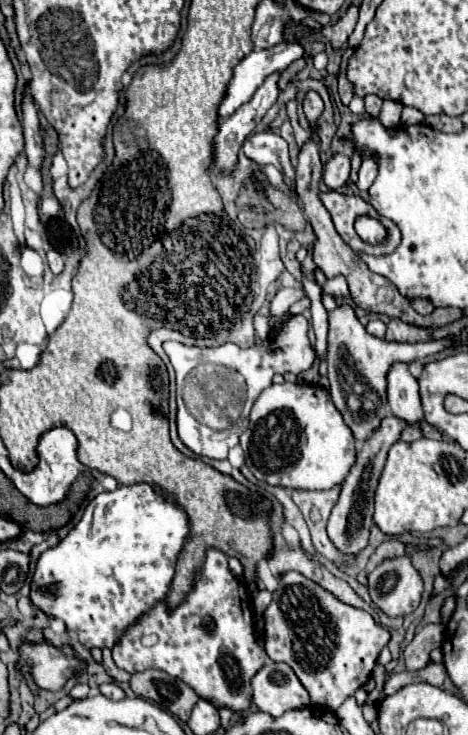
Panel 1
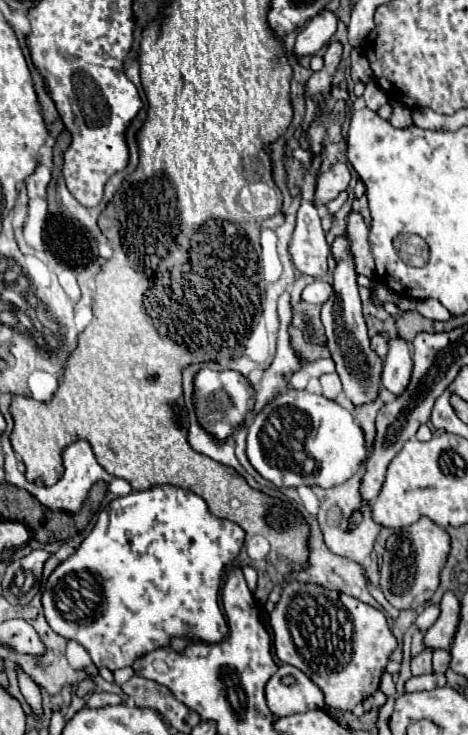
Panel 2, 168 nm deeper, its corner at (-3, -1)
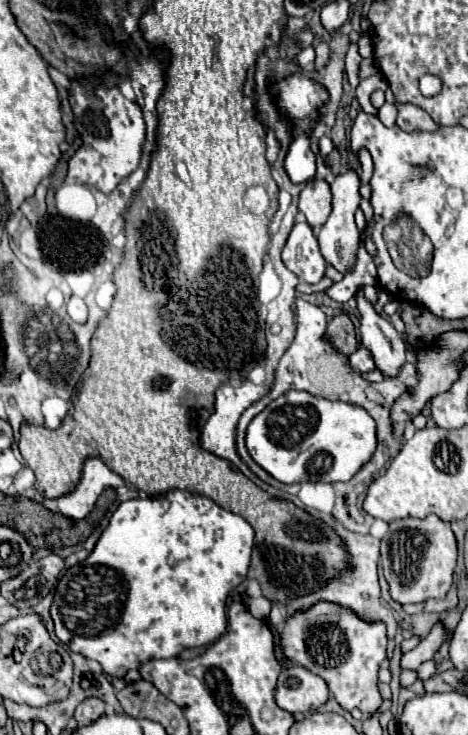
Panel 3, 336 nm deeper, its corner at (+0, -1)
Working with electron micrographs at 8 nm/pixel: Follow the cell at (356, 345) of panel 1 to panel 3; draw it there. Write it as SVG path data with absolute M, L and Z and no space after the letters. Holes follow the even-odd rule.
M346 169L340 175L334 177L334 181L330 183L332 189L332 213L326 221L326 225L318 231L318 243L320 243L320 253L326 259L326 263L330 263L332 267L336 267L340 273L346 273L354 267L356 261L356 249L358 249L358 237L360 231L354 223L354 213L360 205L360 177L354 169Z

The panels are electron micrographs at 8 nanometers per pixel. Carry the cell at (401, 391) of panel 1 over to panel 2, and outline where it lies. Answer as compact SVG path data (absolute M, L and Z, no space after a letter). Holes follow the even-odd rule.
M391 337L391 347L383 363L383 387L393 395L401 395L411 379L411 357L407 341Z

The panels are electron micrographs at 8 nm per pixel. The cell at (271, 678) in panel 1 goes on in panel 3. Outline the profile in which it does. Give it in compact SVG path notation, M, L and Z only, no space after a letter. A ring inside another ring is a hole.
M294 665L280 673L276 685L276 703L290 713L316 711L328 701L328 685L312 671Z

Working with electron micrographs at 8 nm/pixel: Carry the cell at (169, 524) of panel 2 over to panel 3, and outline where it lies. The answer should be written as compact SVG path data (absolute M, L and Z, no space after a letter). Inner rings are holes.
M168 491L164 495L158 497L146 497L146 499L132 499L132 501L124 501L120 503L120 507L114 511L110 525L104 529L102 537L98 539L94 551L90 553L90 557L82 563L78 563L76 567L68 569L58 587L56 587L56 597L52 603L52 619L56 625L56 635L62 643L66 643L74 653L84 655L86 659L96 659L102 667L104 673L110 677L124 677L130 669L138 669L142 663L150 661L150 659L174 659L178 657L184 649L188 647L200 647L200 645L208 645L214 643L228 625L226 619L226 603L230 599L230 593L246 579L248 575L248 565L250 565L250 555L252 555L252 545L254 545L254 529L248 525L248 521L244 521L240 515L222 509L220 505L216 505L212 499L198 495L198 493L190 493L190 491ZM120 595L126 595L126 601L122 605L122 619L120 619Z

